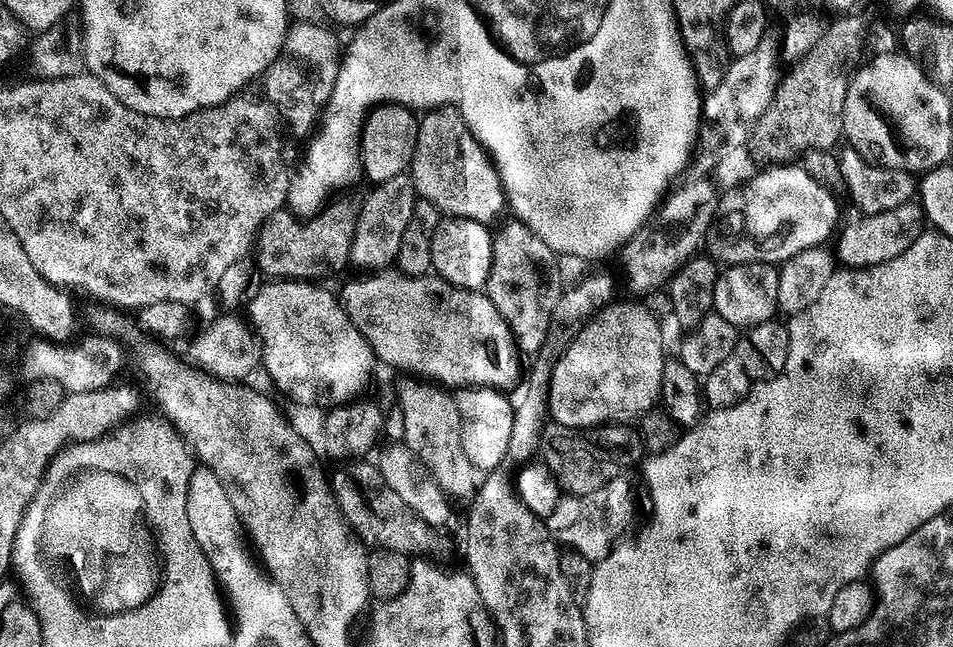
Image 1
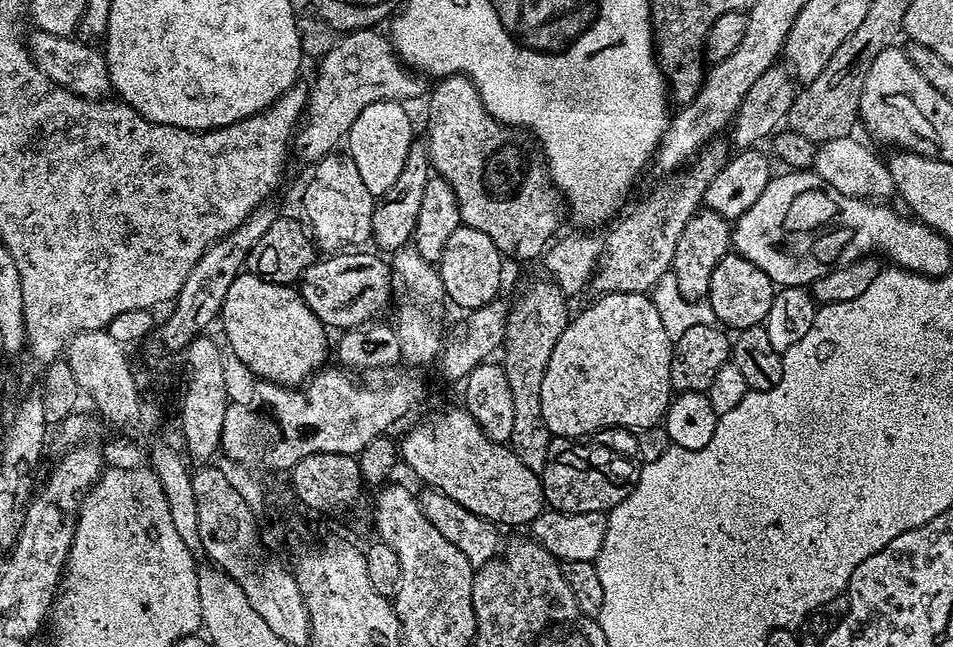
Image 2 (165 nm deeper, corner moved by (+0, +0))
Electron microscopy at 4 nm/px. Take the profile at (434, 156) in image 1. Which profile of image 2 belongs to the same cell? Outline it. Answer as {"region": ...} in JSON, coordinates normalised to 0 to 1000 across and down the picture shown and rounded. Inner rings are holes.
{"region":[[[467,117],[459,130],[462,131],[454,139],[453,150],[452,142],[448,150],[449,250],[452,264],[472,284],[472,294],[481,309],[484,348],[506,355],[506,362],[510,362],[510,368],[514,368],[514,374],[518,374],[520,385],[530,397],[558,402],[563,394],[563,400],[584,363],[583,321],[579,317],[578,300],[575,298],[577,278],[568,243],[560,229],[558,236],[557,226],[549,216],[551,212],[542,199],[526,192],[513,176],[499,134],[490,117]]]}

